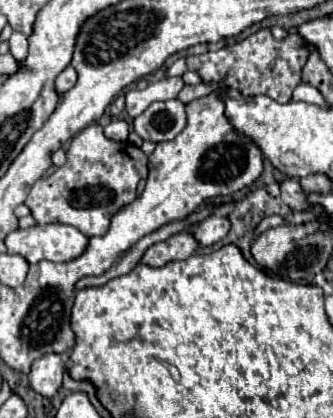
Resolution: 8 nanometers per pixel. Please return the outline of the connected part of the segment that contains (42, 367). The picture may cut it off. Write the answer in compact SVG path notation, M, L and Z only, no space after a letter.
M45 354L43 358L35 360L29 372L29 384L31 388L45 396L51 398L59 388L61 388L61 378L67 370L69 354Z

